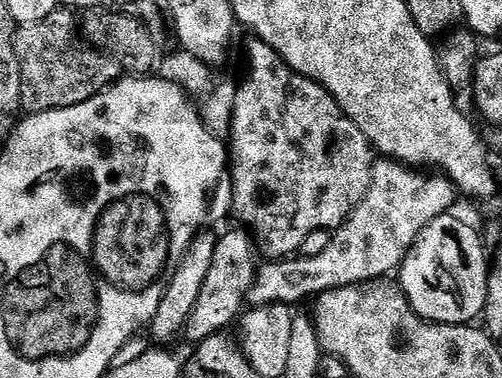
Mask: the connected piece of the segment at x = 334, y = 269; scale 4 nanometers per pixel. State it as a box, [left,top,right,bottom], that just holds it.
[249,158,455,308]

